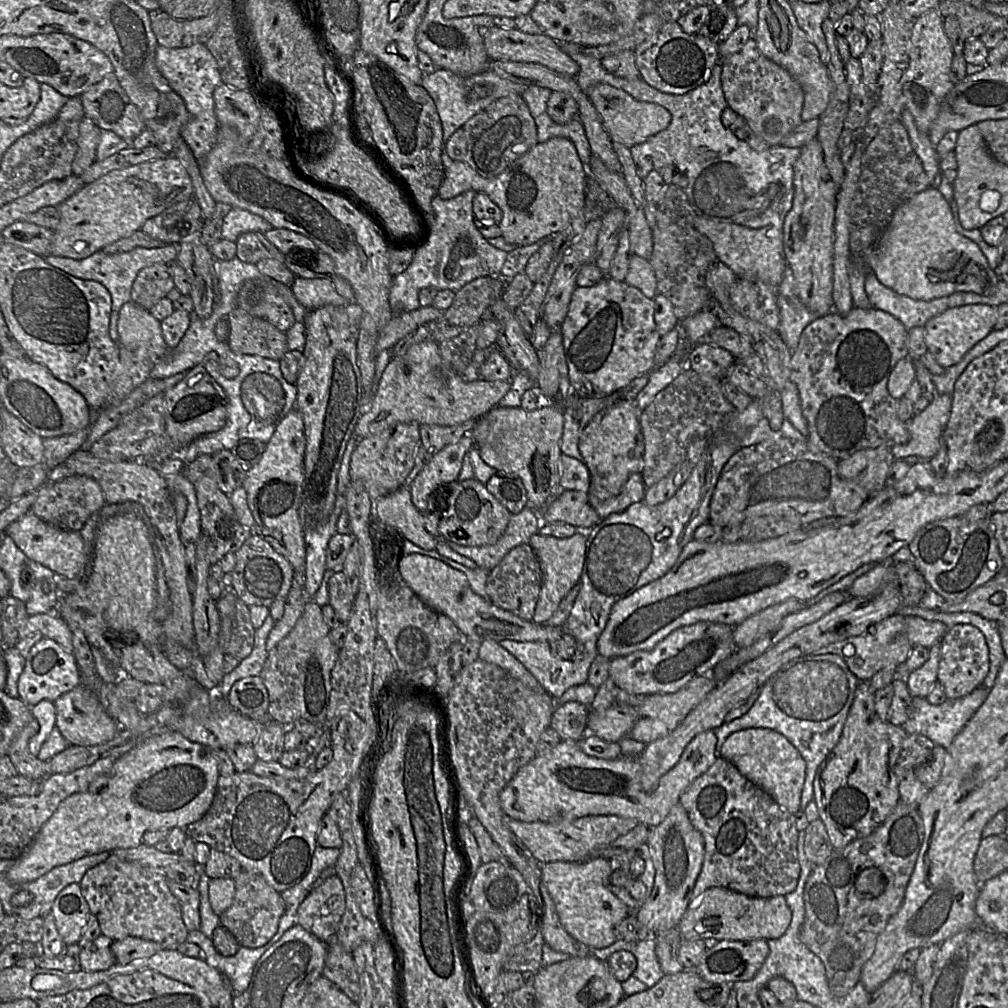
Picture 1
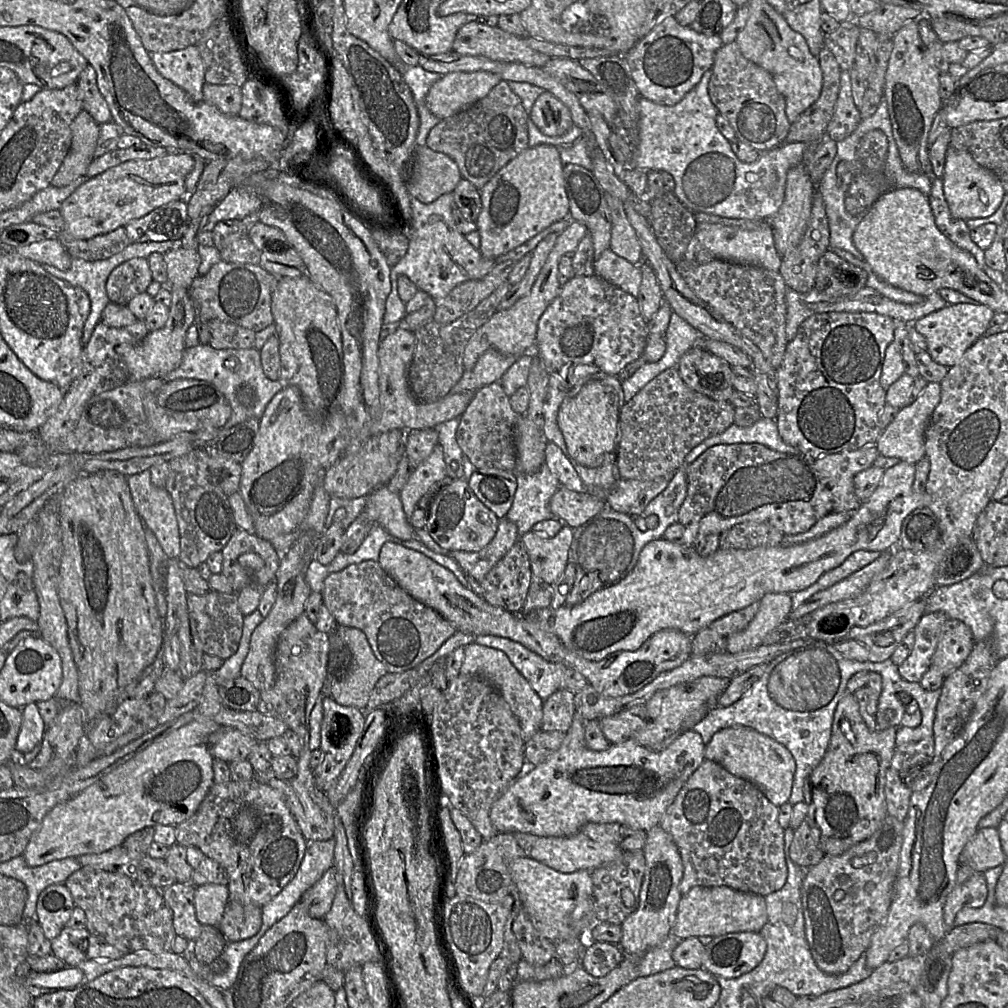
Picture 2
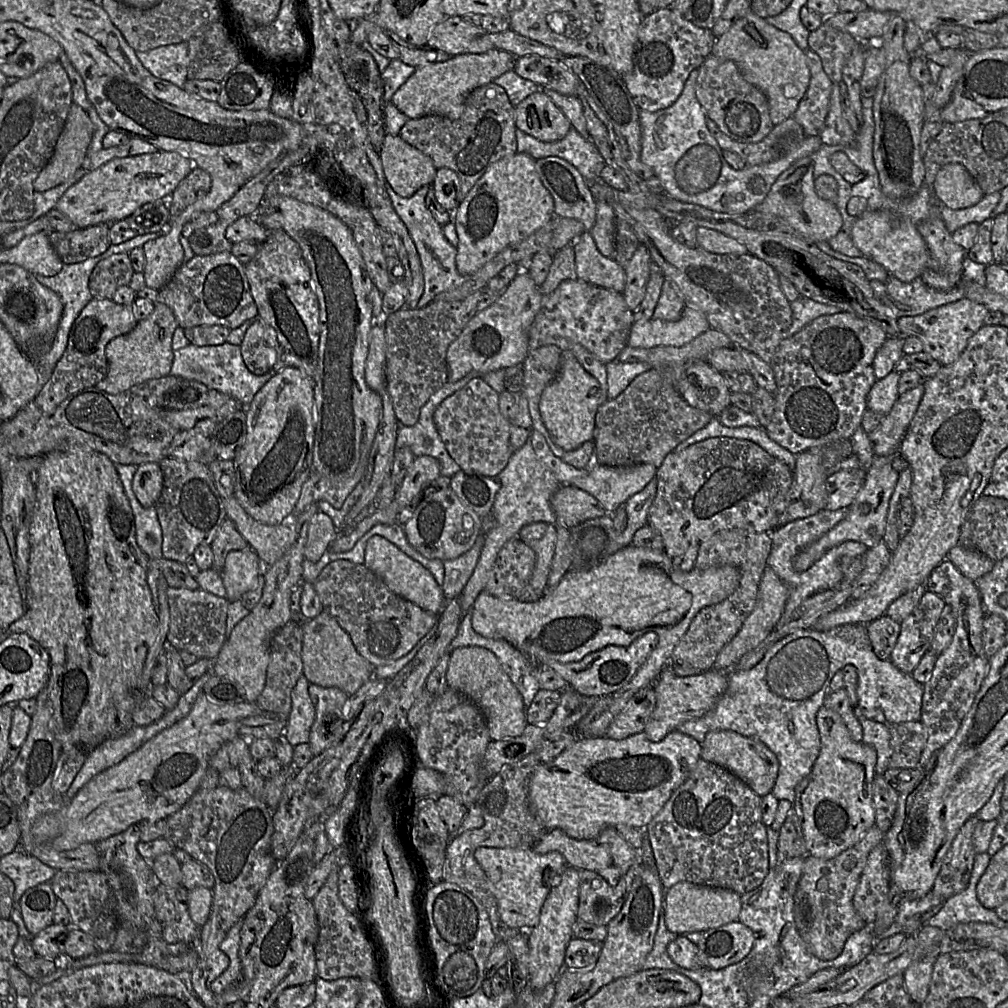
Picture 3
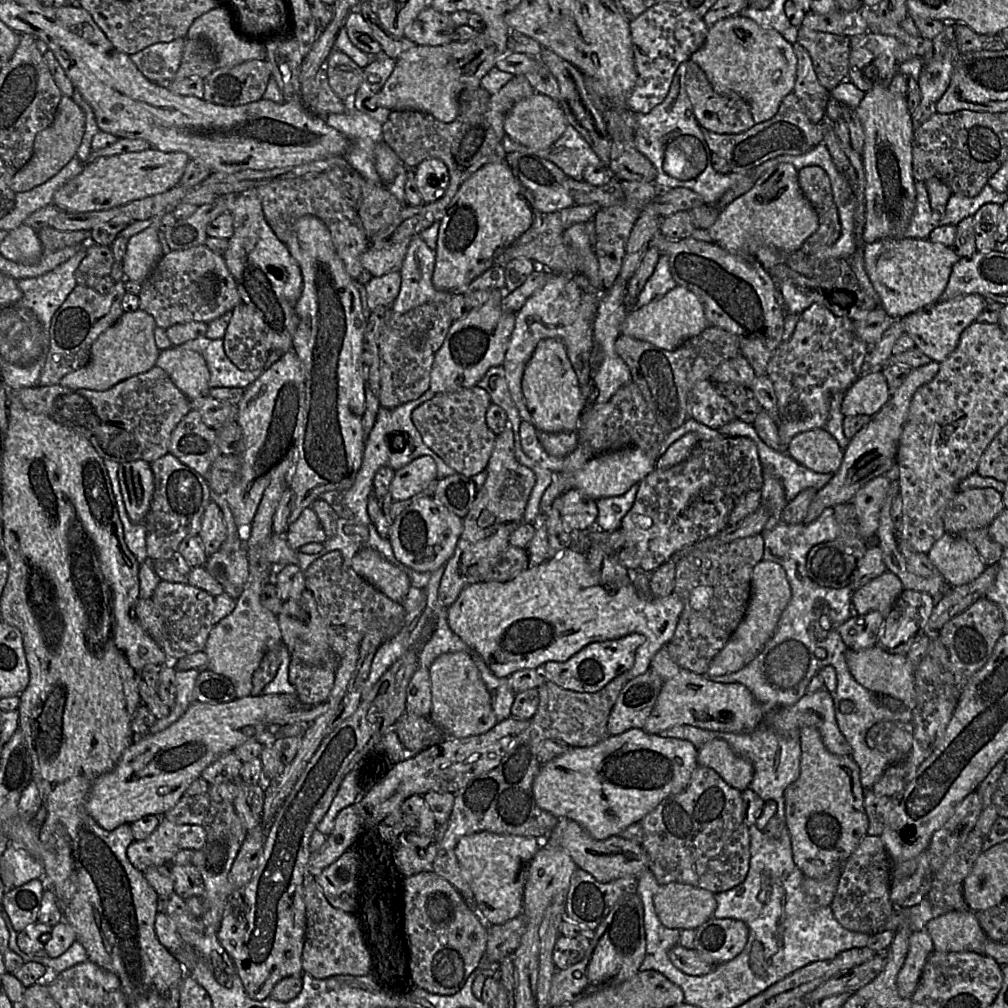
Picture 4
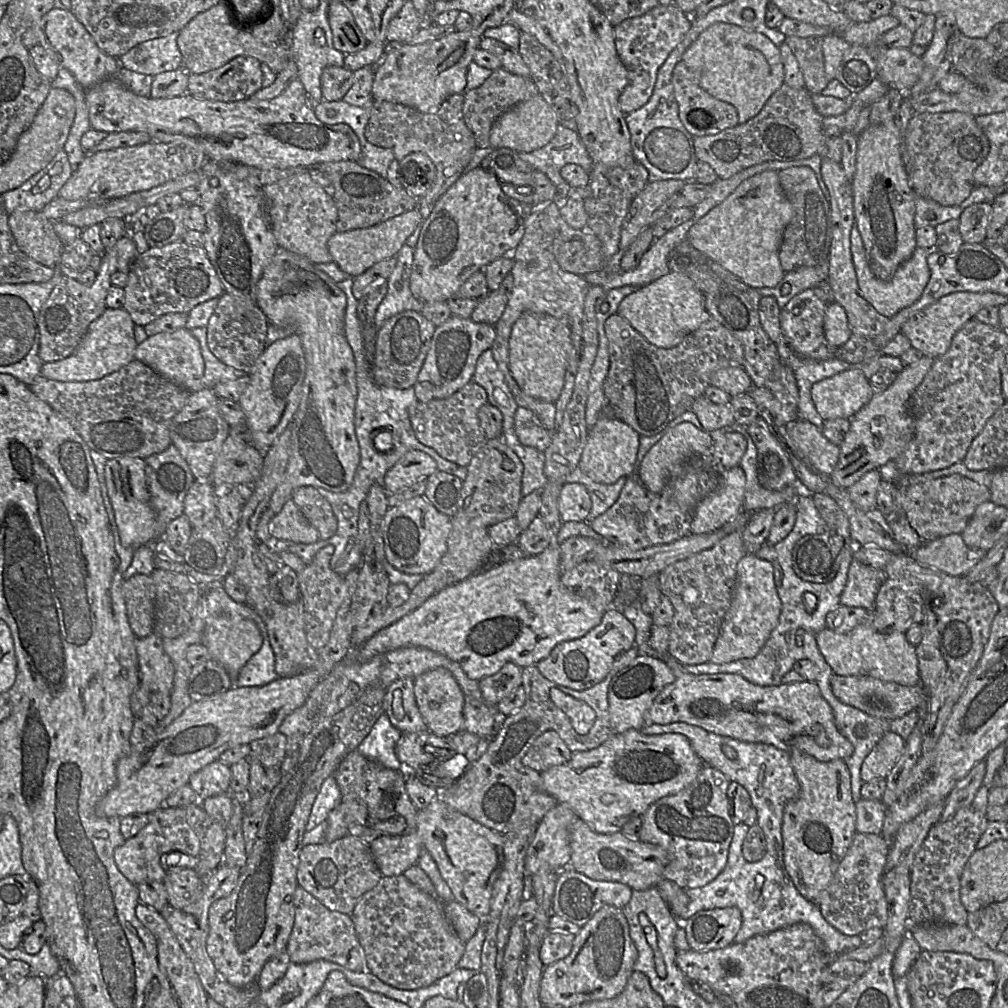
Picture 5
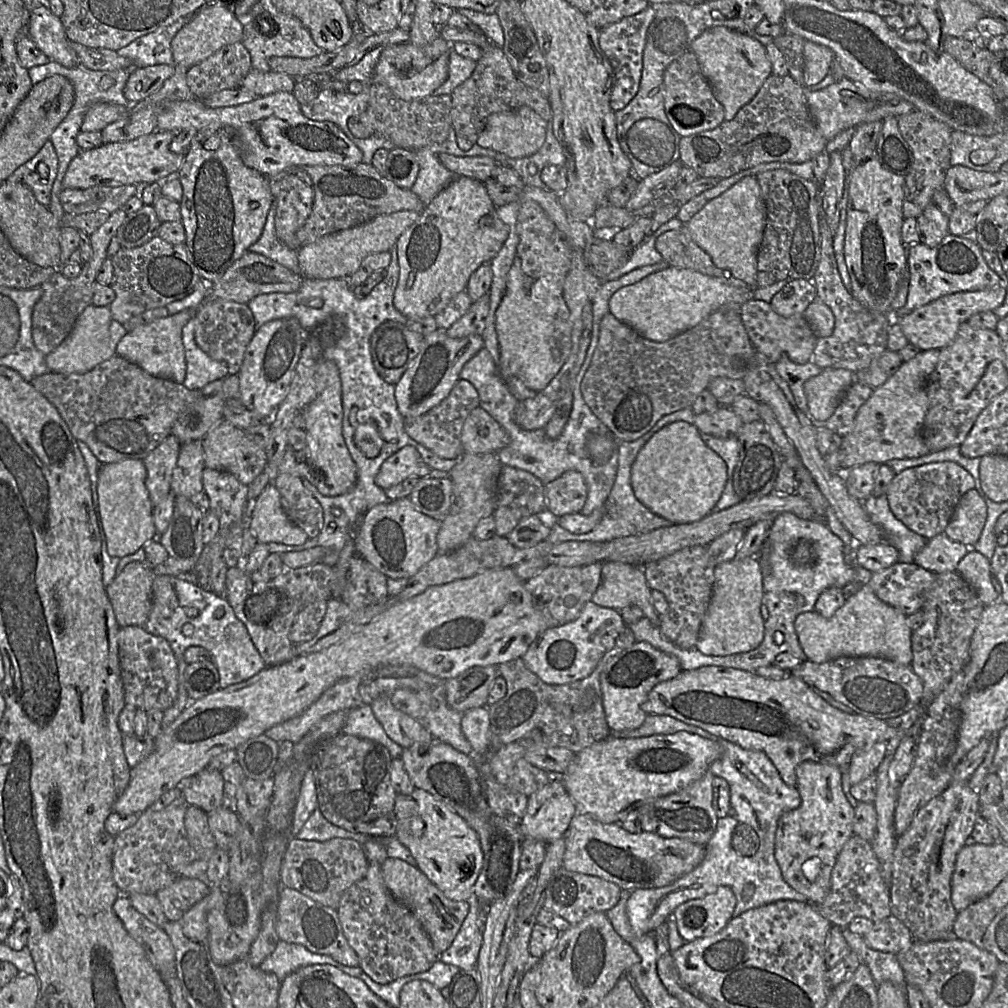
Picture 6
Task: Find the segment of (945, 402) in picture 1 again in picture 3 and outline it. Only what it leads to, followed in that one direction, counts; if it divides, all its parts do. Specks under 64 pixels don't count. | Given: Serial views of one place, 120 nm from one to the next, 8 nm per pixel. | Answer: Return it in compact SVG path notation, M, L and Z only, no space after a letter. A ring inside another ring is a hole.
M924 382L899 395L892 409L879 426L871 432L871 447L875 457L893 457L918 409L925 391Z

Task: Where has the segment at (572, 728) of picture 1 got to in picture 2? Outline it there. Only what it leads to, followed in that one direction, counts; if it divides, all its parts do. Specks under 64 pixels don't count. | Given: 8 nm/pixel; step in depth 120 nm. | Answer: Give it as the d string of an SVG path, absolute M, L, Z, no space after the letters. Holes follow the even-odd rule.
M566 689L557 690L550 695L543 703L540 729L567 733L575 715L574 696L575 692Z

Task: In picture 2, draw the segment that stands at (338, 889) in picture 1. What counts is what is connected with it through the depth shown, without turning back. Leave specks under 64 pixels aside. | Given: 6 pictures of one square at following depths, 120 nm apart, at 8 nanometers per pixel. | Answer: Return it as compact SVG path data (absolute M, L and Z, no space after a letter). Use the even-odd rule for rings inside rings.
M330 867L303 895L300 903L311 918L324 919L336 894L336 869Z

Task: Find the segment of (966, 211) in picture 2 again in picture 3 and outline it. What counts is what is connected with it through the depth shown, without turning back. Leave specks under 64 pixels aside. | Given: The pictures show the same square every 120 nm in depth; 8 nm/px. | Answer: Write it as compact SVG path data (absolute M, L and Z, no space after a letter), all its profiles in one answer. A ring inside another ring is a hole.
M958 163L943 166L933 183L936 199L950 209L963 209L977 204L985 195L966 168Z

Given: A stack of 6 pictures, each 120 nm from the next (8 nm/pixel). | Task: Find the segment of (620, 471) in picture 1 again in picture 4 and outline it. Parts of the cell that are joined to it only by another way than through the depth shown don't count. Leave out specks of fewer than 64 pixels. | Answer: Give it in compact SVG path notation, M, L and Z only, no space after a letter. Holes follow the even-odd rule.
M547 338L538 343L525 367L522 391L536 429L548 433L577 430L580 417L587 407L587 392L578 381L563 341Z

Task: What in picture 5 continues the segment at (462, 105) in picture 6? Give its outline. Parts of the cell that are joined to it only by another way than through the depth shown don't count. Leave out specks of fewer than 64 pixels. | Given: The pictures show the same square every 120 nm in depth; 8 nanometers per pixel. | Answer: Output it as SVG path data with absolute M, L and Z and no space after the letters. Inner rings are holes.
M503 67L493 70L479 87L464 92L463 117L474 134L476 146L478 148L490 147L490 131L495 120L518 103L538 94L537 87L530 78L514 74Z

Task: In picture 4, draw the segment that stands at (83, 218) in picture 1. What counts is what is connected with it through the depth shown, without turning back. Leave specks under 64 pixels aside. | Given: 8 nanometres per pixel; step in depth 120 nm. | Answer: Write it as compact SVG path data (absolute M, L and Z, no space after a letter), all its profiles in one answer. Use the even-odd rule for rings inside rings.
M155 148L100 157L85 164L76 177L57 190L53 204L61 211L82 213L108 210L160 194L178 185L189 159L184 152L163 152Z

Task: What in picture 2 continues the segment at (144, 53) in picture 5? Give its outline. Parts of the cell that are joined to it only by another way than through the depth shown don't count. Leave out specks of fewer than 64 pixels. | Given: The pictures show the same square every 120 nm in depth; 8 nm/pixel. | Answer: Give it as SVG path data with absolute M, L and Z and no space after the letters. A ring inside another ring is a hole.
M195 45L149 54L155 68L164 78L182 88L195 102L204 101L202 88L205 84L205 69Z

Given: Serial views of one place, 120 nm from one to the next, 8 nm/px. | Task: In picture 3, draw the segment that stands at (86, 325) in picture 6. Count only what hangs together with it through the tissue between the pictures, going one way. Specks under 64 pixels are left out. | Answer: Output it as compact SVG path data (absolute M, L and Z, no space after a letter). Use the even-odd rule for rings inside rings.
M158 302L155 304L155 309L149 317L138 321L129 333L118 336L108 343L106 346L108 372L96 388L111 394L119 394L146 380L170 374L174 359L172 338L178 324L167 305Z

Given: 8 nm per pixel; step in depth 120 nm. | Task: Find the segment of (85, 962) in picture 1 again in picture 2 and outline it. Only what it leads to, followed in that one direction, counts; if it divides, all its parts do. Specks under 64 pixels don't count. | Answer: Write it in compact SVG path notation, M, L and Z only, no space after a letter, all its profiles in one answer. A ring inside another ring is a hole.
M65 927L60 934L50 940L52 955L61 959L66 965L76 965L88 959L79 948L80 941L87 940L90 933L87 928Z

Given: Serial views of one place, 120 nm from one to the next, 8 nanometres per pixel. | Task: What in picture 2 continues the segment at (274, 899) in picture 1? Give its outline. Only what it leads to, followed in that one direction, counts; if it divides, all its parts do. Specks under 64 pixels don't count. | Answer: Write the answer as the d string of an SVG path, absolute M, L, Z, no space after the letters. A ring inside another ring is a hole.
M230 901L218 927L228 942L249 939L262 927L262 907Z

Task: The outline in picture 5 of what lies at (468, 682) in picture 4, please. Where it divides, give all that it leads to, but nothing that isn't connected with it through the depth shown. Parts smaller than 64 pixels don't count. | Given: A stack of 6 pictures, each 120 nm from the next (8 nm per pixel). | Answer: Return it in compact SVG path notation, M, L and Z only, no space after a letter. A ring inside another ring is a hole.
M437 668L416 677L414 695L418 709L429 731L442 737L463 731L464 695L450 671L445 668Z

